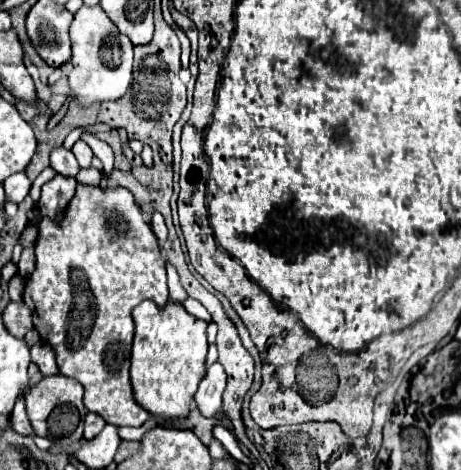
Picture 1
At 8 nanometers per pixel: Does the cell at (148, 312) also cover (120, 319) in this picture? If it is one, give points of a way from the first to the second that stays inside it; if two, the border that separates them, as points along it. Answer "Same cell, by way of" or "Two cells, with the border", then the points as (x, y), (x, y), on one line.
Two cells, with the border (135, 398), (130, 376), (130, 356), (134, 339), (132, 310), (139, 303), (146, 300), (154, 301), (160, 306), (163, 306), (168, 300)

